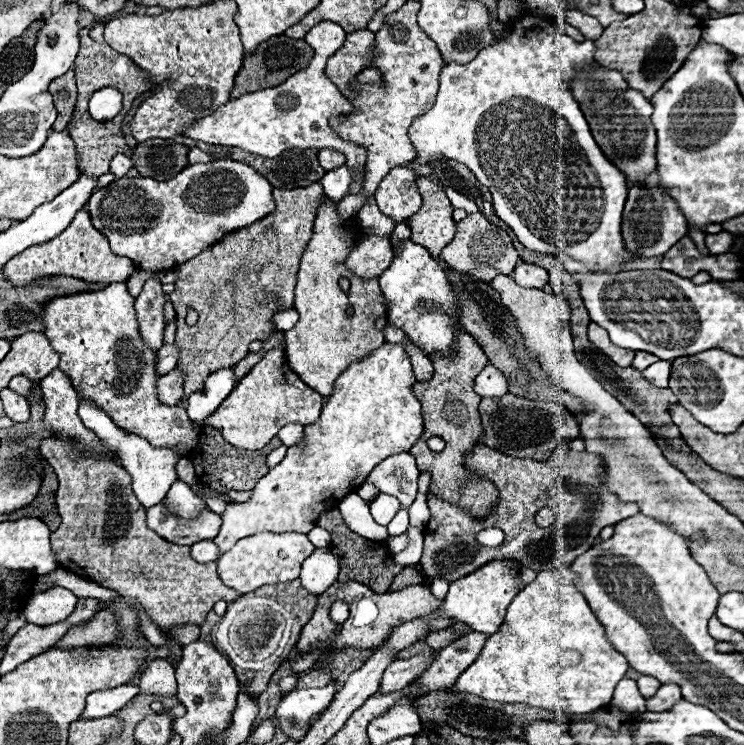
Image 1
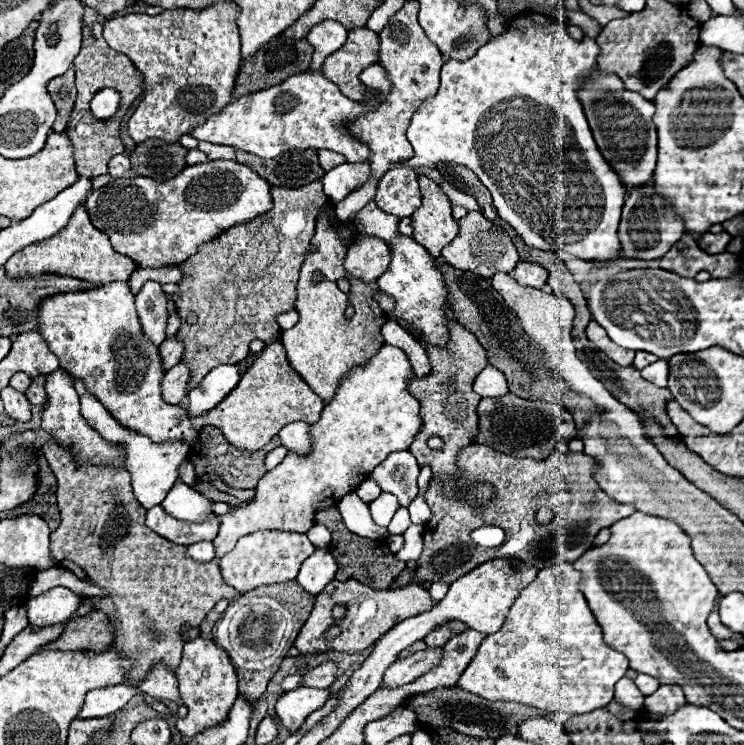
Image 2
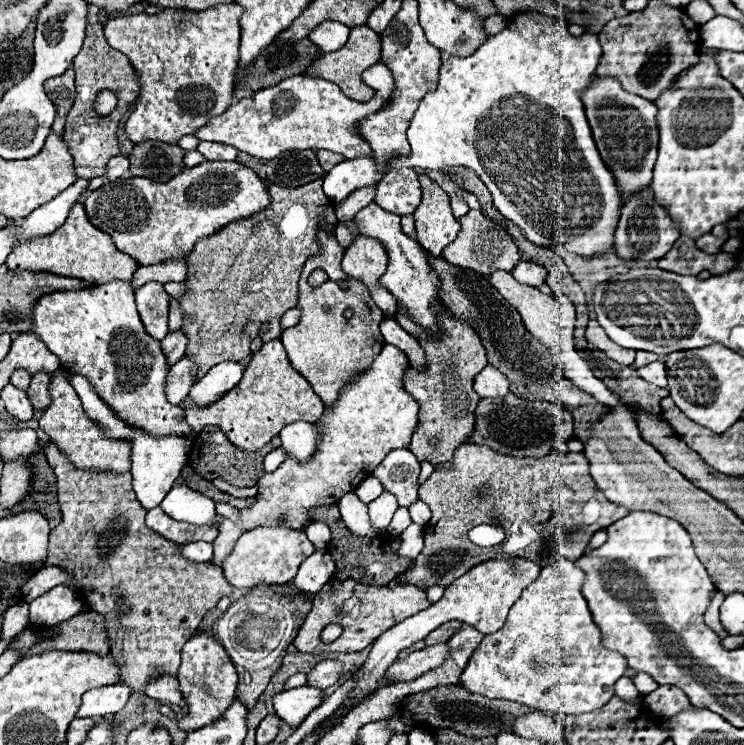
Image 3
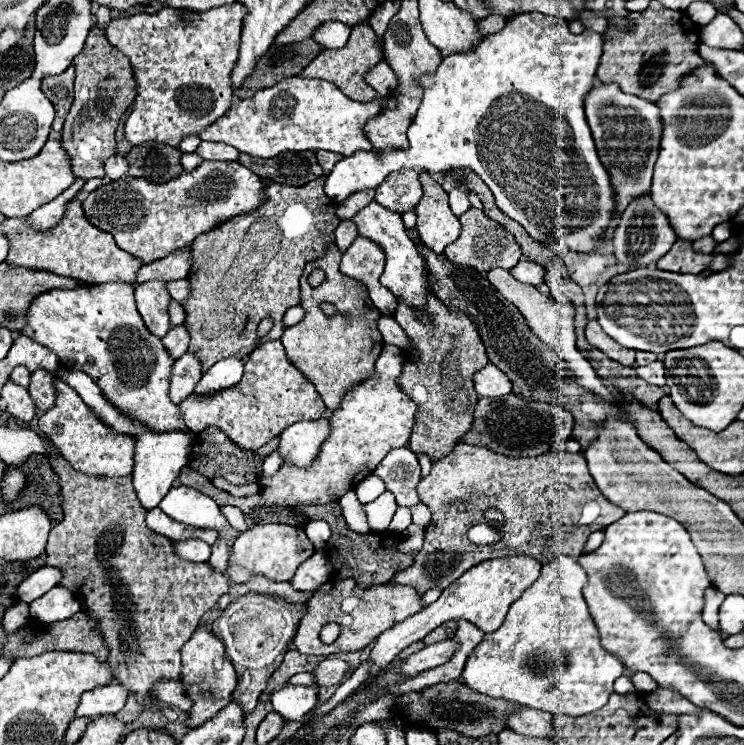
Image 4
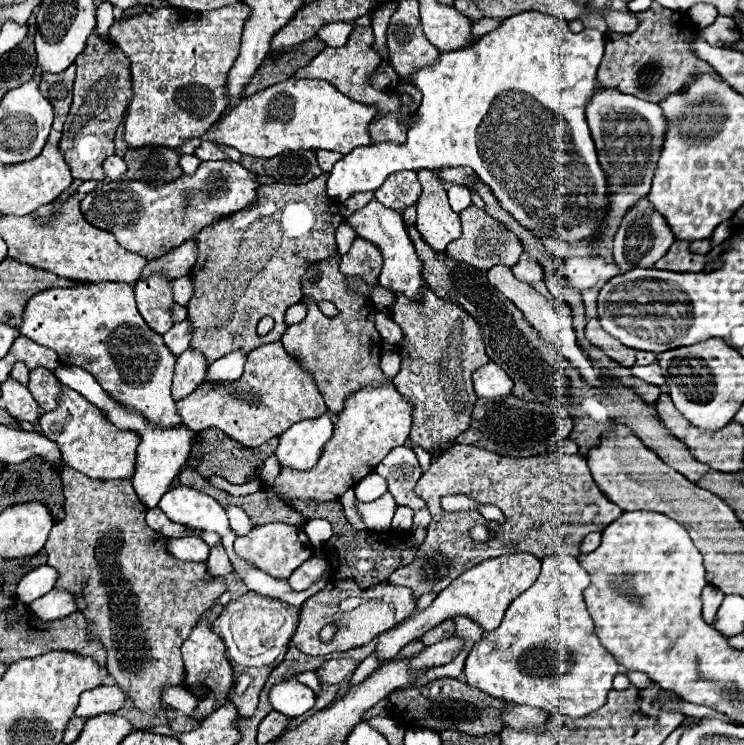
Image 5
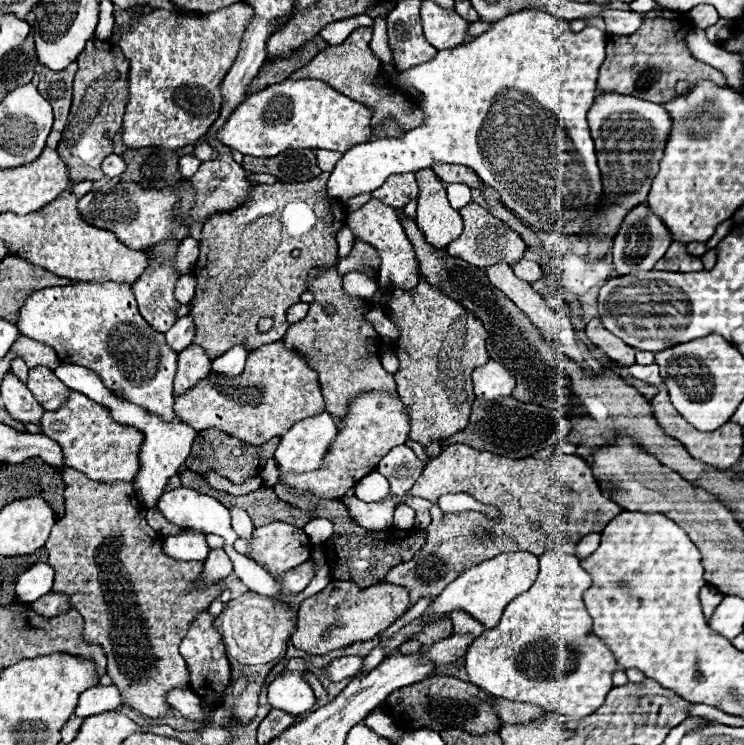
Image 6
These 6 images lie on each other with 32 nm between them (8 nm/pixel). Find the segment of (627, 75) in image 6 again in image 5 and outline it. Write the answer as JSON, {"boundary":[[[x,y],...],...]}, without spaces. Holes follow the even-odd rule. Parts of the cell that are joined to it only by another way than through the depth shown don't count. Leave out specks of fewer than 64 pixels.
{"boundary":[[[652,2],[650,10],[638,12],[638,28],[630,34],[606,32],[606,46],[604,46],[604,60],[598,68],[598,82],[600,86],[616,86],[624,94],[638,96],[648,102],[660,102],[672,92],[678,92],[680,86],[702,74],[710,72],[716,80],[722,80],[704,60],[700,60],[692,50],[692,38],[698,32],[698,26],[680,10],[662,8],[658,2]],[[658,82],[664,84],[666,90],[654,90],[648,84]]]}

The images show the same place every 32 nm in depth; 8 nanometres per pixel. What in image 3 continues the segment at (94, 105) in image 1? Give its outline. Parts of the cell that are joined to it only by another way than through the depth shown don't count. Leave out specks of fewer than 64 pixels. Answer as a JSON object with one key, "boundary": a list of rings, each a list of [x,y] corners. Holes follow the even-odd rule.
{"boundary":[[[104,90],[98,94],[96,97],[93,107],[95,112],[100,116],[106,116],[110,114],[116,107],[117,97],[116,95],[109,91]]]}

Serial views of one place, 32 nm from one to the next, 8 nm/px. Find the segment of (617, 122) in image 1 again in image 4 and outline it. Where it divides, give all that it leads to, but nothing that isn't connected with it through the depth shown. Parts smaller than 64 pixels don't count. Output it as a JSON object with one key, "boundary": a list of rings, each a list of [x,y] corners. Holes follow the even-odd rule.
{"boundary":[[[598,82],[592,86],[592,90],[584,98],[586,106],[586,118],[592,128],[592,136],[600,154],[600,160],[604,168],[608,170],[612,178],[612,186],[616,190],[616,218],[612,222],[610,234],[614,234],[614,228],[618,226],[620,212],[632,202],[632,198],[638,198],[640,194],[650,190],[650,180],[658,156],[660,146],[660,110],[654,102],[646,102],[644,98],[636,98],[634,94],[624,94],[618,84],[614,82]]]}

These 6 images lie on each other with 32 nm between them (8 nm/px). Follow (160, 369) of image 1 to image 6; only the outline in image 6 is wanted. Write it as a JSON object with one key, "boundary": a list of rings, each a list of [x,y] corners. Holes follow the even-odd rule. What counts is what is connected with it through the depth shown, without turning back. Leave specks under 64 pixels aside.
{"boundary":[[[184,316],[184,318],[176,320],[172,330],[168,330],[164,336],[166,336],[168,346],[172,346],[172,350],[176,350],[180,354],[186,346],[192,344],[192,338],[194,338],[194,322],[192,322],[192,318]]]}

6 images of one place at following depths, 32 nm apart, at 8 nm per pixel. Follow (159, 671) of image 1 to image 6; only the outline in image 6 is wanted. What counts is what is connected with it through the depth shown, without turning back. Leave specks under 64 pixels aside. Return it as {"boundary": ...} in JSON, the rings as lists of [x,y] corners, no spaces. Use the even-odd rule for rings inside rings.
{"boundary":[[[170,690],[166,694],[166,702],[174,710],[178,710],[184,718],[194,720],[194,722],[206,722],[210,718],[210,714],[212,714],[212,710],[204,712],[200,698],[196,694],[192,694],[190,690]]]}

